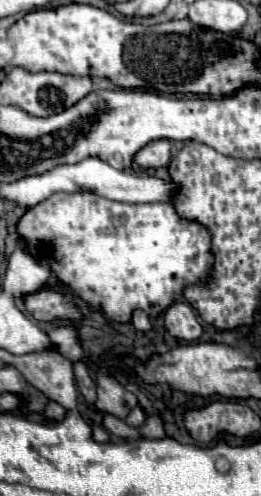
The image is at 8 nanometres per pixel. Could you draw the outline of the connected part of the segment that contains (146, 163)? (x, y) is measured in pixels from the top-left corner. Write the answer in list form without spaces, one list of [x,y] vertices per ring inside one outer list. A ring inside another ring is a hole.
[[[156,139],[144,145],[136,155],[134,161],[144,169],[158,169],[170,163],[170,141],[168,139]]]

